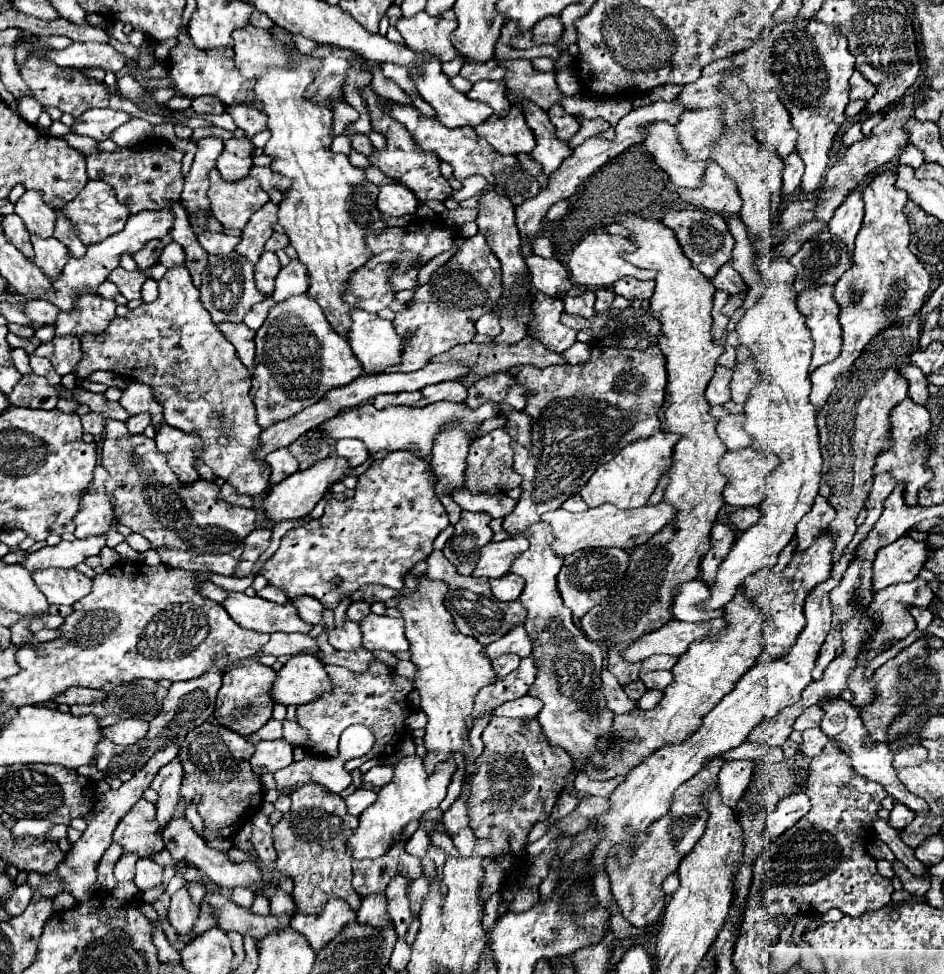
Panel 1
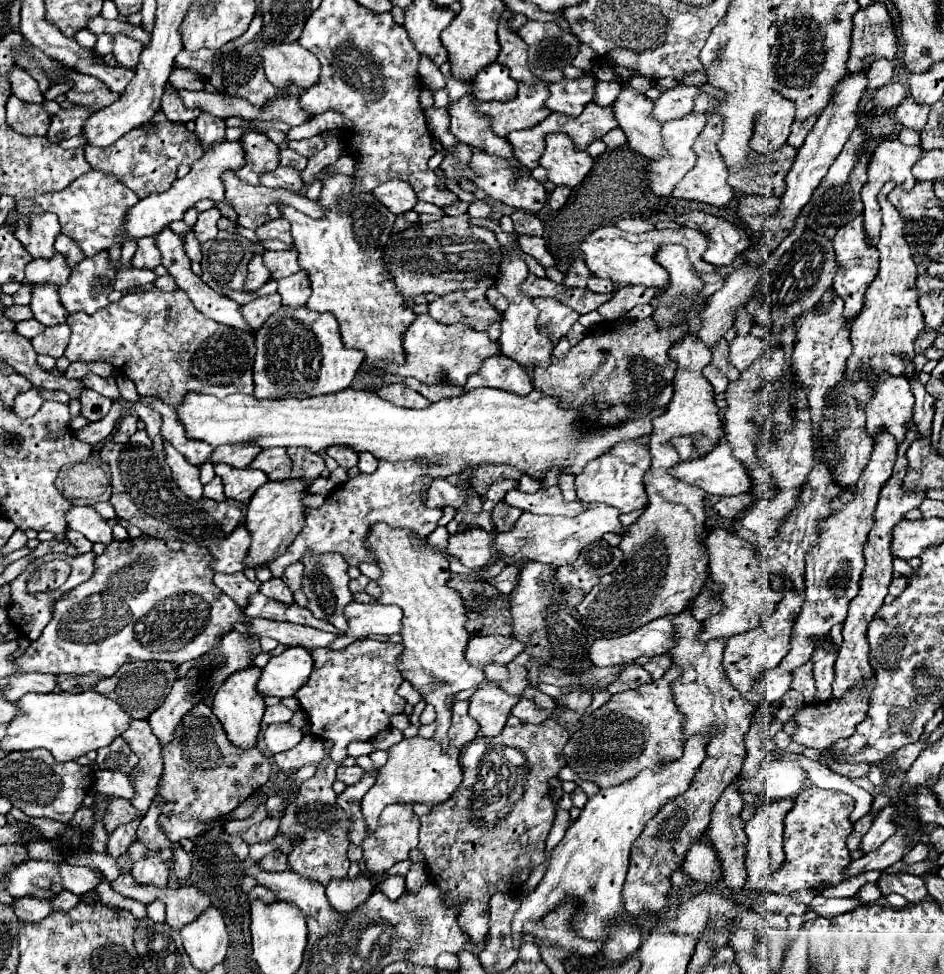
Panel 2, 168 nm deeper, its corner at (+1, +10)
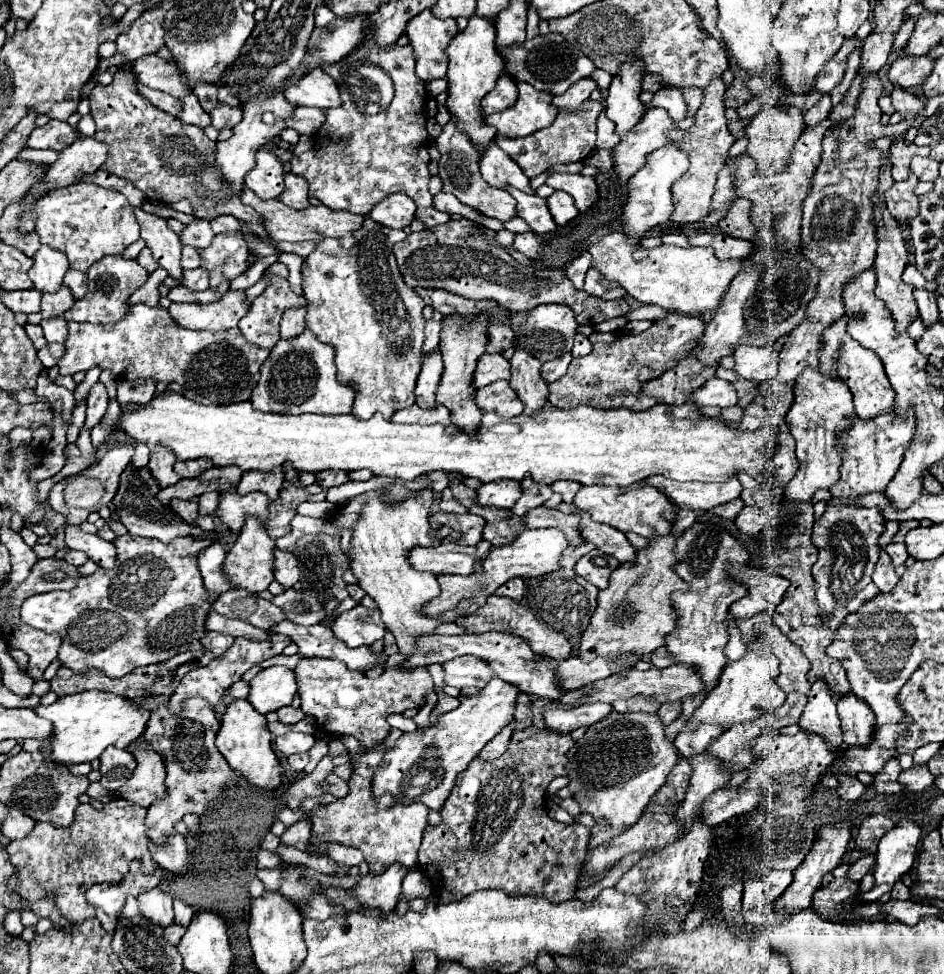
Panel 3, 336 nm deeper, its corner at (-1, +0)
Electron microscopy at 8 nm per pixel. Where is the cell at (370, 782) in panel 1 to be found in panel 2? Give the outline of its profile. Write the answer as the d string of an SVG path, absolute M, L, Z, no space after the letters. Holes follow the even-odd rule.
M338 766L338 780L342 780L346 786L358 782L362 774L364 774L364 770L358 768L358 766L350 766L350 768L346 768L346 766Z

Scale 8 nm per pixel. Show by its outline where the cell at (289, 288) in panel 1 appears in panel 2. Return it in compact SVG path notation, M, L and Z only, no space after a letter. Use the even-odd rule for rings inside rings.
M302 270L298 274L282 278L282 280L278 280L278 292L282 296L284 306L302 308L308 302L308 296L310 296L308 278L304 276Z

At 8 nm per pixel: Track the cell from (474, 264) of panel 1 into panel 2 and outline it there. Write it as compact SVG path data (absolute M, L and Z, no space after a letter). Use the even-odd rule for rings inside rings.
M482 278L474 290L438 296L434 302L430 302L430 316L440 324L462 322L474 330L486 330L492 322L504 320L502 312L494 310L494 306L486 302L484 294L488 288L490 282Z

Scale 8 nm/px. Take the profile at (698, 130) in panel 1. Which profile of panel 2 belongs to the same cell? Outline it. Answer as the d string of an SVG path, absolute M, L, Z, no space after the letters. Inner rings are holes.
M688 114L680 120L670 120L668 124L662 124L662 144L670 156L660 156L648 164L648 182L650 182L650 190L654 196L658 198L670 196L674 186L684 178L684 174L694 168L696 154L692 152L692 144L698 138L704 124L706 124L704 114Z

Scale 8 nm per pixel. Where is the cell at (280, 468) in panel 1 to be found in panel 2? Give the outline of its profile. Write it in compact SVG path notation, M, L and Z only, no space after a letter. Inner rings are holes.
M268 448L262 450L250 464L248 468L256 468L266 472L270 480L286 480L290 476L290 460L286 454L286 448Z

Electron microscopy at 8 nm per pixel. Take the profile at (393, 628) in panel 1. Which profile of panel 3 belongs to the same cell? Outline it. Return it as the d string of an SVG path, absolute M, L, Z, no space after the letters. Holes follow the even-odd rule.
M358 604L356 608L342 612L334 620L332 632L346 646L358 648L358 646L370 646L376 640L382 640L386 634L386 626L380 620L378 610L368 610L362 604Z

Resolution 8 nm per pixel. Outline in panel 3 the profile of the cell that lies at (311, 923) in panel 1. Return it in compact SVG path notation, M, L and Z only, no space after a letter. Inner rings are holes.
M400 864L388 866L382 874L368 872L358 880L358 884L352 888L352 896L364 906L364 908L378 908L382 912L394 910L398 896L400 896L400 884L406 876L406 868Z

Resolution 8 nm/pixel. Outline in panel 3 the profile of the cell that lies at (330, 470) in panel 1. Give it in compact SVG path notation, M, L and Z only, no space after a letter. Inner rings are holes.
M248 516L244 528L240 530L240 536L236 544L230 548L230 554L224 562L224 572L230 578L230 582L238 588L246 588L248 592L262 592L270 586L274 580L274 550L276 550L276 538L272 538L266 530L266 522L262 522L256 516Z

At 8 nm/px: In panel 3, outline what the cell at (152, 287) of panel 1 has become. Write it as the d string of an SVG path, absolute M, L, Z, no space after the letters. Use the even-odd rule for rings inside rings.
M236 290L236 292L226 292L222 296L222 300L214 302L214 304L186 304L186 302L172 302L168 312L172 314L172 318L184 326L184 328L192 328L192 330L228 330L238 326L240 318L244 318L244 314L250 310L250 306L246 304L246 292L244 290Z

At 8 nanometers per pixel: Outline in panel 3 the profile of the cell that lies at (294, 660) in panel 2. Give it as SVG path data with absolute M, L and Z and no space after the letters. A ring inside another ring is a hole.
M272 666L254 676L250 682L248 702L260 712L276 712L282 706L290 706L298 692L294 670L286 666Z

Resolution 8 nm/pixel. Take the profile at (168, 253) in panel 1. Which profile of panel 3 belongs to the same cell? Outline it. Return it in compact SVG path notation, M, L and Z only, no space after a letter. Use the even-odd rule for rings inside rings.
M134 208L134 214L136 214L140 230L142 230L140 236L144 238L146 246L152 250L154 260L164 270L168 270L168 274L174 280L178 280L182 284L184 276L182 276L182 266L180 266L180 250L182 250L180 236L170 230L166 220L158 218L154 214L146 214L140 208Z

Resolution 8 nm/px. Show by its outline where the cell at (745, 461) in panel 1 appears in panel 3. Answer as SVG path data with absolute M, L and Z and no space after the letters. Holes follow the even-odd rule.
M650 476L644 480L646 484L656 486L660 492L664 492L678 508L692 508L692 510L710 510L714 506L726 504L740 496L742 486L736 476L730 476L724 482L678 482L662 476Z

